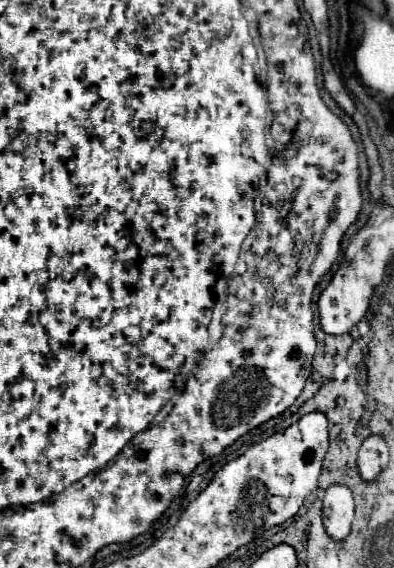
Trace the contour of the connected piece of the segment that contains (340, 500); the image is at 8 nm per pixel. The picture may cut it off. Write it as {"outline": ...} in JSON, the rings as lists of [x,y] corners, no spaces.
{"outline":[[[330,485],[322,507],[324,527],[334,539],[344,539],[350,533],[354,519],[354,497],[346,485]]]}

